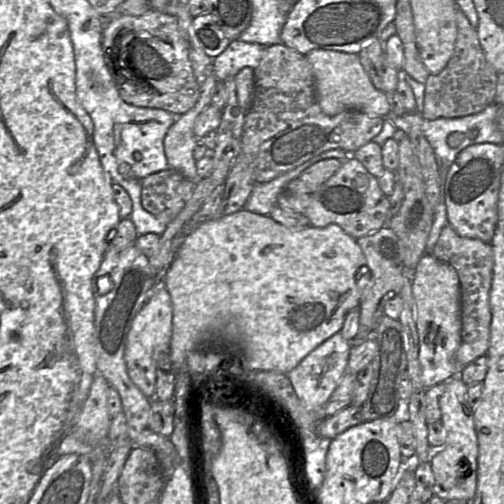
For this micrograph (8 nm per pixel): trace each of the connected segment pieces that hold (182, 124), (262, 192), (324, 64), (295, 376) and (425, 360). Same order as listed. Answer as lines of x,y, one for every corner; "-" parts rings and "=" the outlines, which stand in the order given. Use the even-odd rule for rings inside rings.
214,73
207,77
200,86
196,104
187,113
176,117
164,138
164,151
170,168
192,181
198,179
196,160
193,157
198,141
193,133
194,123
197,116
210,105
217,81
220,80
217,80
=
331,149
312,157
296,168
281,174
269,182
255,183
244,205
244,209
260,215
269,215
272,207
277,204
279,194
286,185
296,179
305,169
324,159
336,158
344,161
350,156
350,153
353,152
347,152
342,149
=
314,49
306,57
312,67
318,104
326,115
335,116
347,110
357,110
371,116
389,115
390,104
386,93
373,85
358,54
=
338,332
311,351
298,366
288,373
297,396
307,408
322,408
327,403
347,372
351,347
351,342
344,339
=
425,253
413,272
412,293
416,306
421,379
425,388
430,388
458,376
462,369
455,359
461,344
461,290
458,274
450,264

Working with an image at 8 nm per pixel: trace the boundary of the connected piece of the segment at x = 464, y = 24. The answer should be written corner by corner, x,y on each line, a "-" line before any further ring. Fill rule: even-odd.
457,7
456,12
457,39
454,53
447,66
437,75
429,75
425,82
425,98
422,117
427,120
437,118
458,118
476,114
483,111
487,106
494,103
496,95
498,73
488,63
481,47
477,28
474,28
466,15

